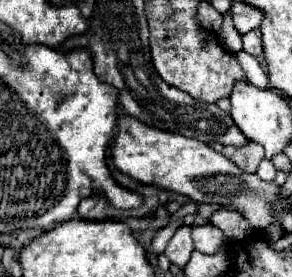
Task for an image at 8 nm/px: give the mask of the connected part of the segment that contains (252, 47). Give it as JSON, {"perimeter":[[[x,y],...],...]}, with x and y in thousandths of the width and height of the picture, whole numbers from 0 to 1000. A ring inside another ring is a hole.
{"perimeter":[[[873,101],[873,108],[860,108],[860,116],[846,116],[846,123],[832,130],[832,181],[839,181],[846,195],[860,195],[860,202],[894,202],[894,195],[901,195],[887,101]]]}

